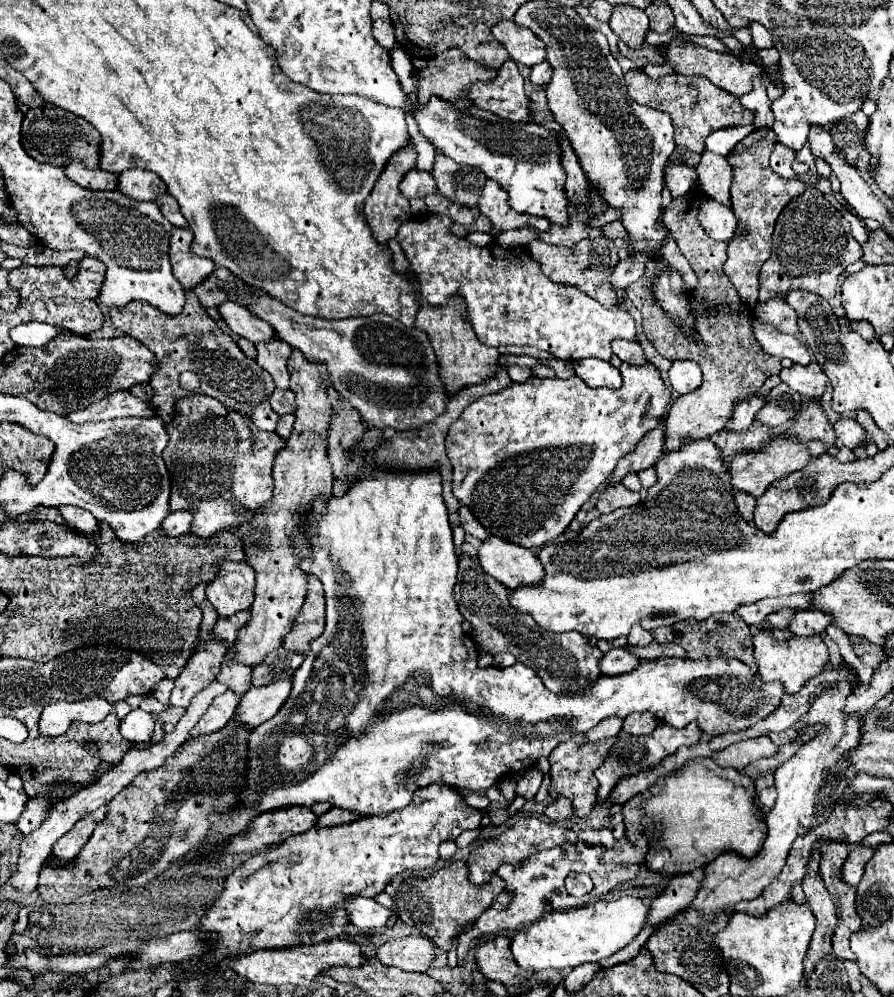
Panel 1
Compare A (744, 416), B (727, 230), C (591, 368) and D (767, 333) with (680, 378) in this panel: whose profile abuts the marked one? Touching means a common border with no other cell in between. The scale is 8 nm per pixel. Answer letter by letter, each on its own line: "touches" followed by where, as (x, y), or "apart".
A: apart
B: apart
C: apart
D: apart

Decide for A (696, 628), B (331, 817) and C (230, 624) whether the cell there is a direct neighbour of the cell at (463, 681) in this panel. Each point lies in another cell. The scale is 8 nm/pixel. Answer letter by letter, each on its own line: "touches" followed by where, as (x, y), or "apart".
A: touches (725, 655)
B: touches (349, 809)
C: apart

